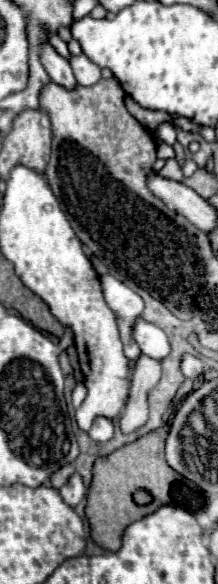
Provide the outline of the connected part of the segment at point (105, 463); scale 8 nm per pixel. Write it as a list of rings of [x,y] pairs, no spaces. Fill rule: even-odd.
[[[162,426],[156,432],[150,432],[148,436],[138,438],[132,444],[126,444],[124,448],[118,448],[116,452],[98,458],[94,464],[94,478],[88,492],[88,504],[86,504],[86,518],[90,522],[92,540],[102,546],[104,550],[118,552],[122,546],[124,530],[144,516],[156,512],[160,506],[178,506],[188,510],[188,504],[192,504],[192,498],[198,500],[202,496],[202,490],[188,482],[184,476],[174,472],[166,458],[164,458],[164,444],[166,436],[170,432],[170,426]],[[136,490],[148,490],[152,494],[152,502],[146,506],[138,506],[132,500],[132,494]]]

